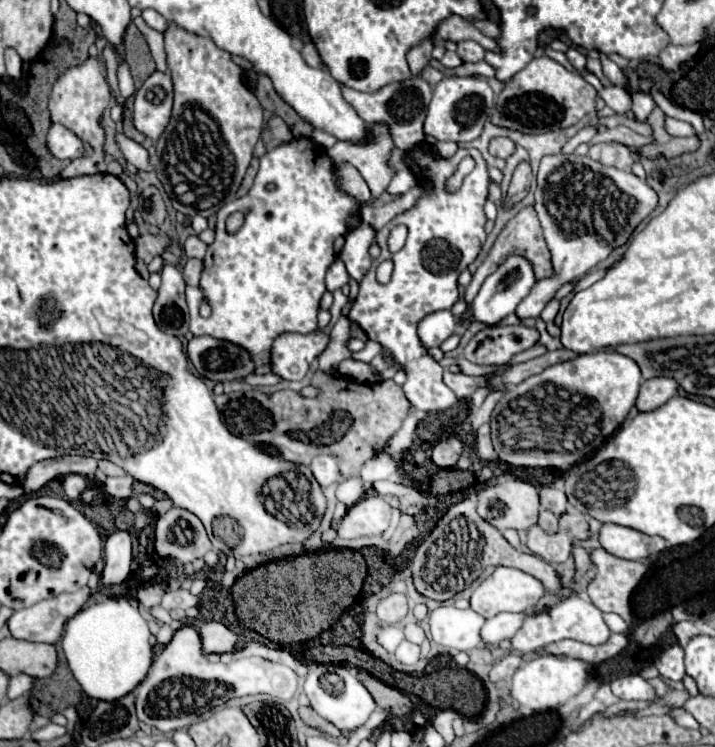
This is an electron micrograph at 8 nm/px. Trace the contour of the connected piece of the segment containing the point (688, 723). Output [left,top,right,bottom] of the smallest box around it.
[671,707,699,729]

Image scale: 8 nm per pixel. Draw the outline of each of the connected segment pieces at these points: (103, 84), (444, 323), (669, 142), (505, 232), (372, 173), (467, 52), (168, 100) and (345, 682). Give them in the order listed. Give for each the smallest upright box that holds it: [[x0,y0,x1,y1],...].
[[49,59,111,177],[417,311,455,347],[641,109,699,157],[465,207,553,303],[327,125,395,203],[457,41,485,63],[133,71,173,139],[303,663,375,729]]

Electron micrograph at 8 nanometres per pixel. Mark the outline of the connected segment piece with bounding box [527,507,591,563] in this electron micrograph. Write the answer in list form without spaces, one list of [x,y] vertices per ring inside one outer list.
[[[569,507],[559,517],[559,531],[545,533],[537,523],[527,531],[527,547],[533,555],[545,559],[547,563],[563,563],[577,541],[589,539],[589,519]]]

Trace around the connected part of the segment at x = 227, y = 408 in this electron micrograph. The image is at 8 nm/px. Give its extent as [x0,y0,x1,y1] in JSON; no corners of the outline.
[215,371,411,477]

